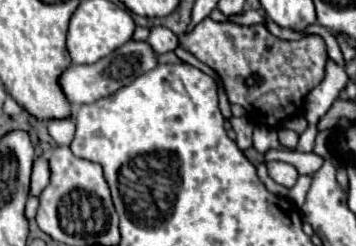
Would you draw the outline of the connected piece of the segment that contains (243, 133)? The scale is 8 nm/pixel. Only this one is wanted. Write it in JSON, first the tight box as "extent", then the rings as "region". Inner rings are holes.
{"extent":[231,117,253,151],"region":[[[231,117],[231,125],[233,125],[233,131],[237,133],[237,147],[241,151],[249,149],[251,147],[251,133],[253,133],[253,123],[247,119],[247,117]]]}

